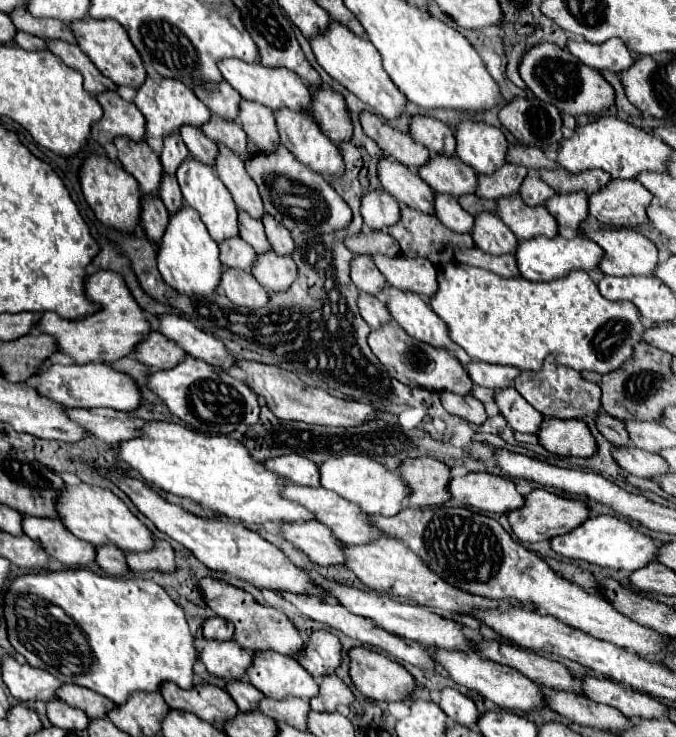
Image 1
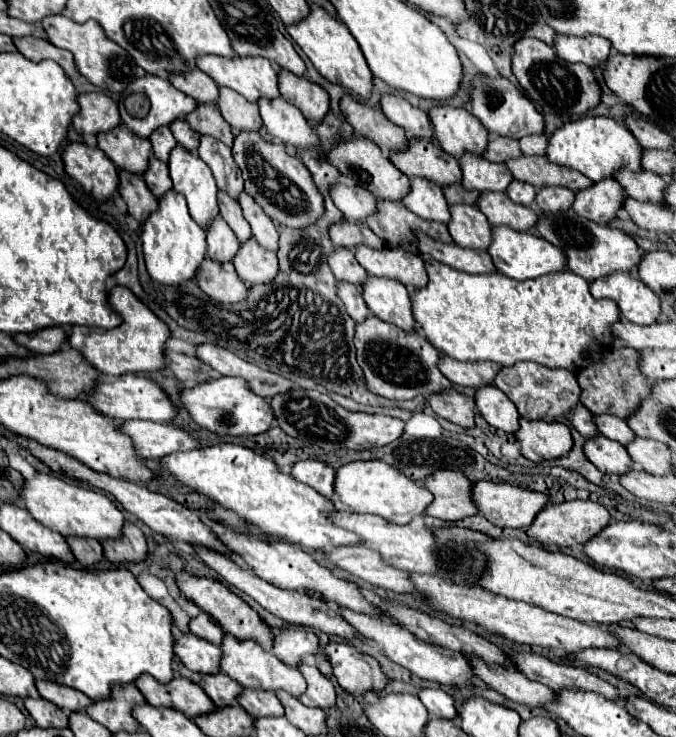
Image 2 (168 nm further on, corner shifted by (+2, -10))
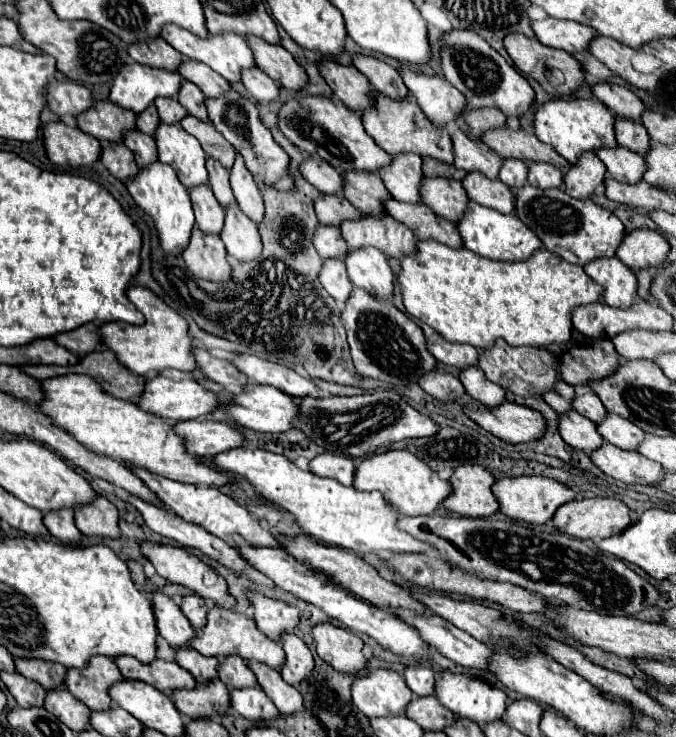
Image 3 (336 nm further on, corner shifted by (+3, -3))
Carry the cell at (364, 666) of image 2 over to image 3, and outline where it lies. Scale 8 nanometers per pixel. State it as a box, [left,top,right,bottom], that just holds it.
[312,623,368,673]

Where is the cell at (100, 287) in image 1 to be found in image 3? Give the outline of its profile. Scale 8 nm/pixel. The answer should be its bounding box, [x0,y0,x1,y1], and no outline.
[100,287,196,375]

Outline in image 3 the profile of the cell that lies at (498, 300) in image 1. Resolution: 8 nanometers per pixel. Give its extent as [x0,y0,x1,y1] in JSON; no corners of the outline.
[400,239,602,349]

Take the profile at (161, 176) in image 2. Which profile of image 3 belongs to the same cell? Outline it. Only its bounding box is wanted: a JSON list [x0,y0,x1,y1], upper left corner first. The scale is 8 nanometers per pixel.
[124,129,158,167]

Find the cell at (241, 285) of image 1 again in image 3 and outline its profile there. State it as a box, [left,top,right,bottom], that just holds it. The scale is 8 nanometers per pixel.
[182,227,230,283]

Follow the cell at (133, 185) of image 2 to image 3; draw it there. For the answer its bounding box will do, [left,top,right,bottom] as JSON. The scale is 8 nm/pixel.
[100,143,138,181]

